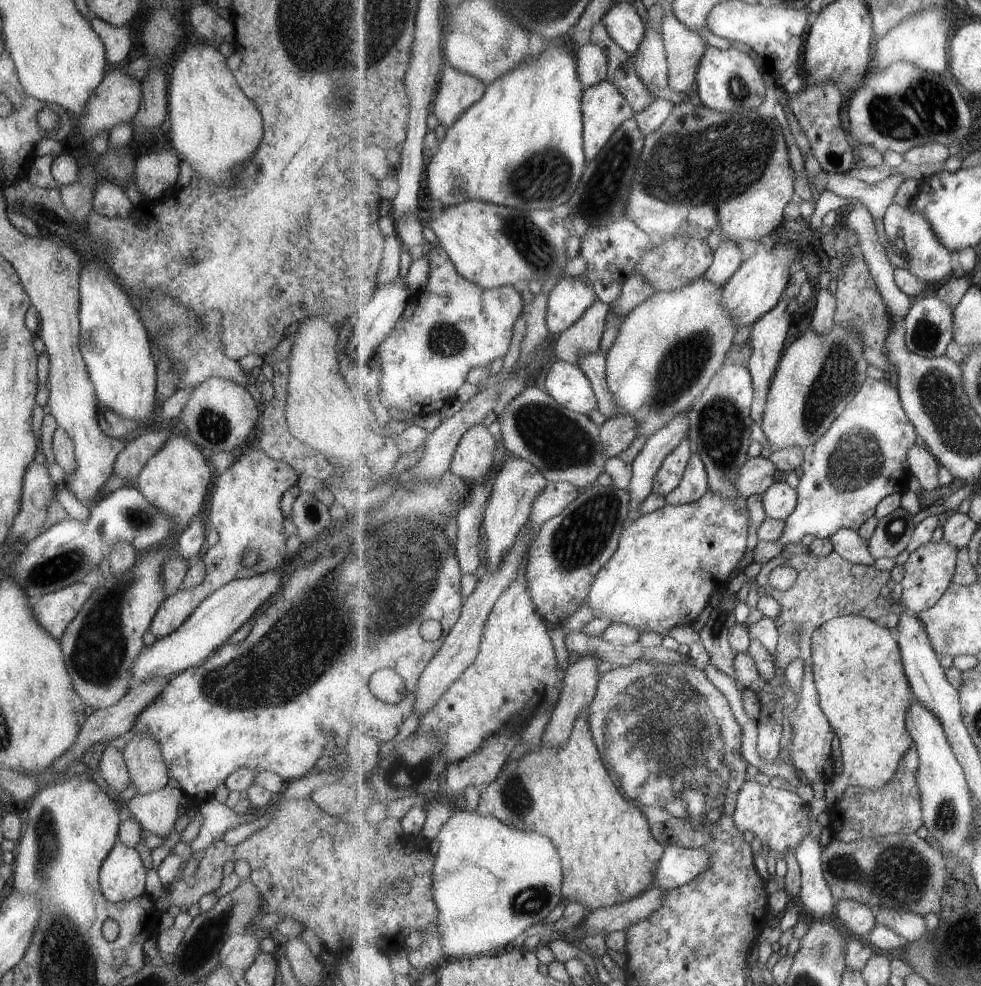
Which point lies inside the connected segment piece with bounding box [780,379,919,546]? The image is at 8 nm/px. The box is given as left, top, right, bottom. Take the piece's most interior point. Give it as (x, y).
(864, 457)

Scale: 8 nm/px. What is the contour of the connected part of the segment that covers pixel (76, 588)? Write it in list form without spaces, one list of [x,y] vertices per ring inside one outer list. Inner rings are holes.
[[[76,583],[42,596],[32,605],[34,618],[52,638],[60,640],[92,592],[94,589],[90,584]]]

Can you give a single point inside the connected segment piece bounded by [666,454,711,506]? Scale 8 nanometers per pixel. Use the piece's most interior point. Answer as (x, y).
(696, 483)

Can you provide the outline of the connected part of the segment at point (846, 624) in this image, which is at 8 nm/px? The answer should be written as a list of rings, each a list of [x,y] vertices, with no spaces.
[[[859,614],[837,616],[815,632],[813,649],[816,684],[822,696],[822,706],[832,726],[835,726],[844,760],[844,772],[826,783],[825,797],[834,808],[848,787],[861,786],[878,790],[892,782],[903,758],[916,746],[908,728],[908,712],[912,710],[916,698],[905,667],[899,637],[884,622],[870,620]]]

